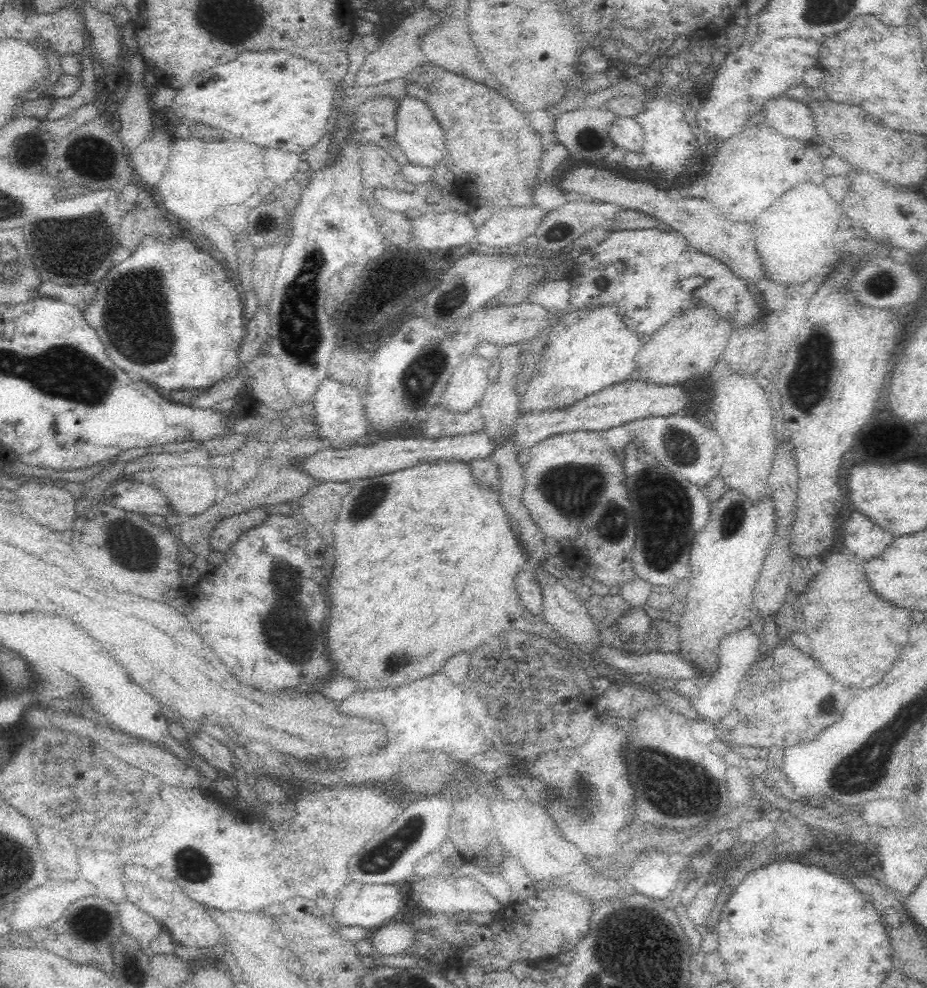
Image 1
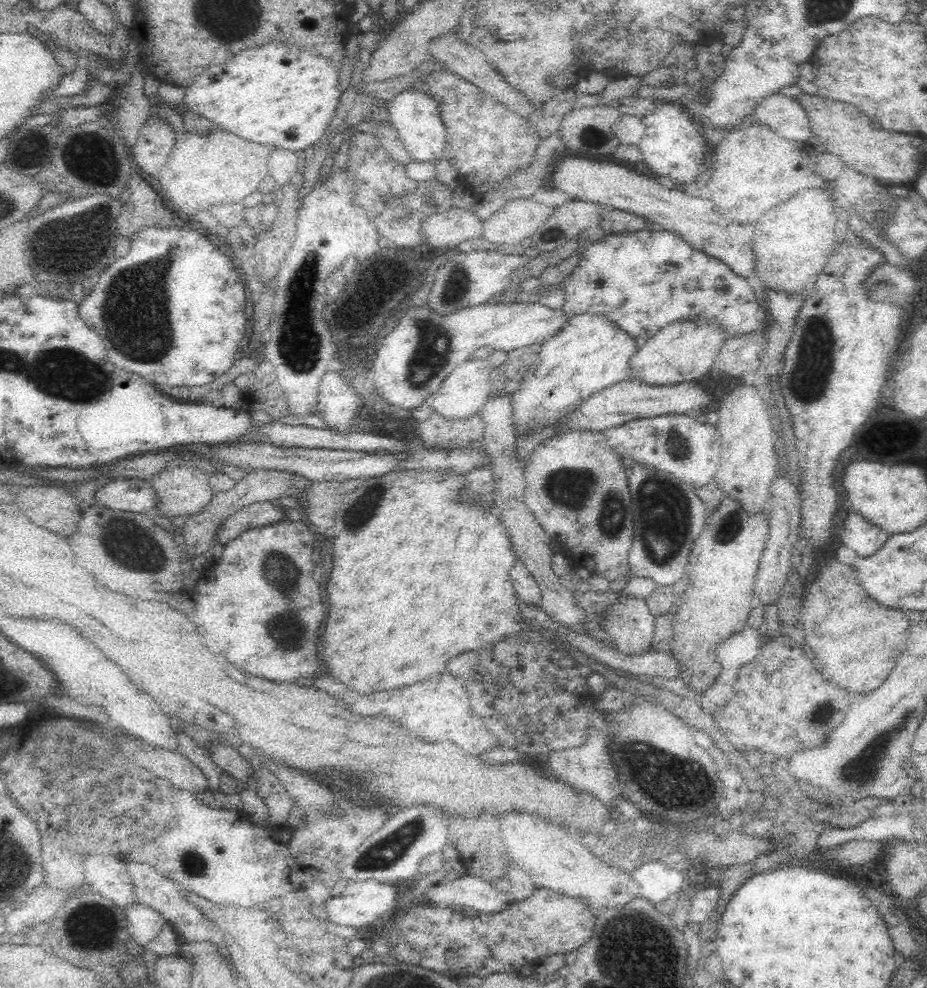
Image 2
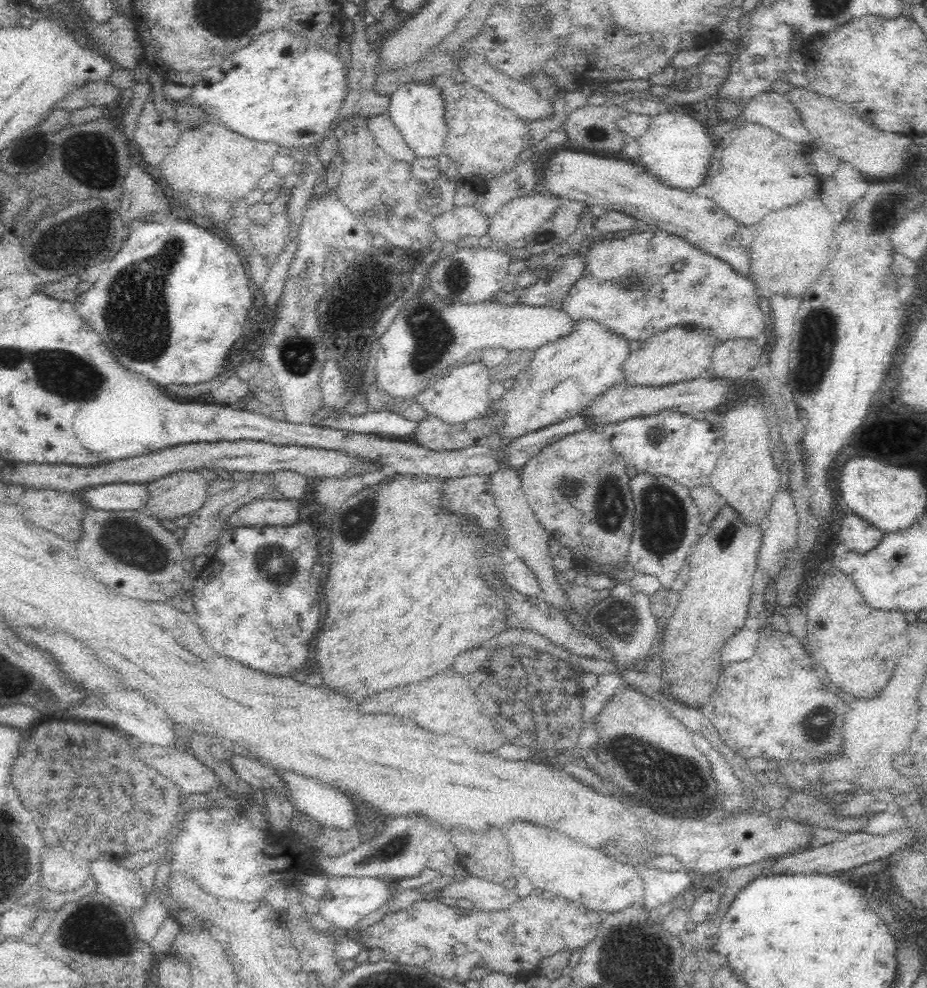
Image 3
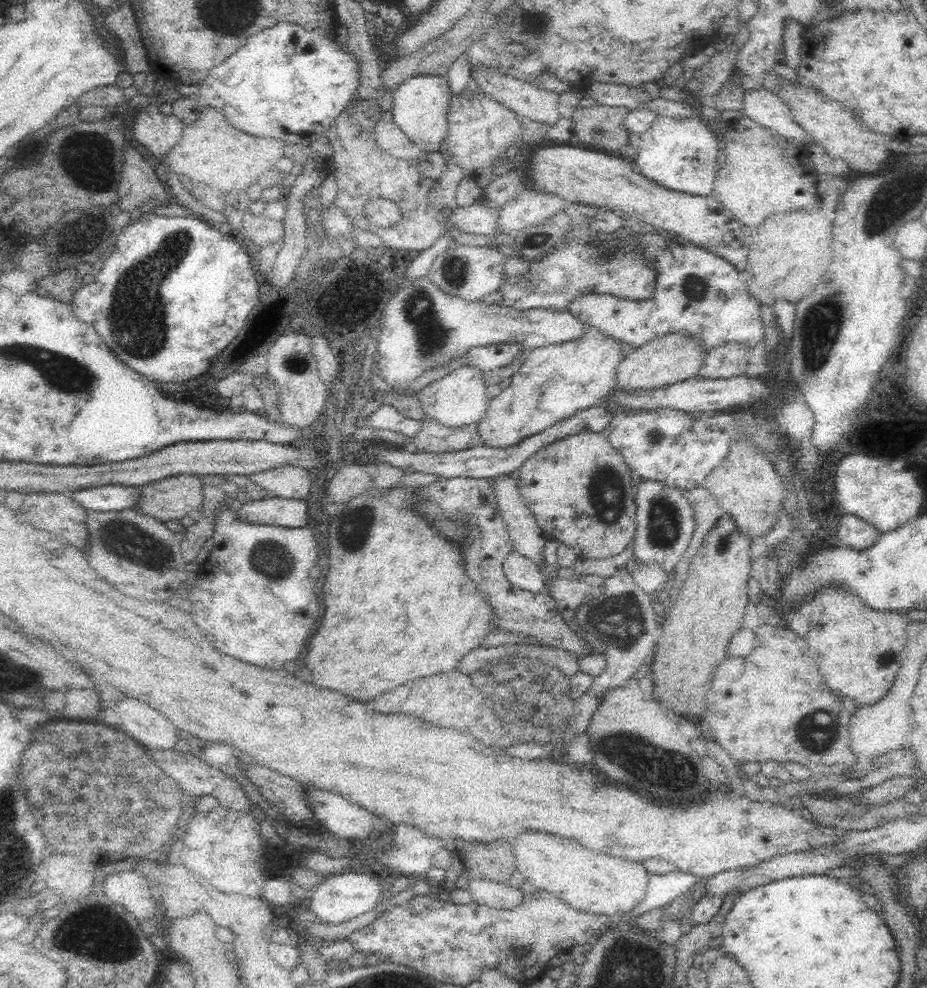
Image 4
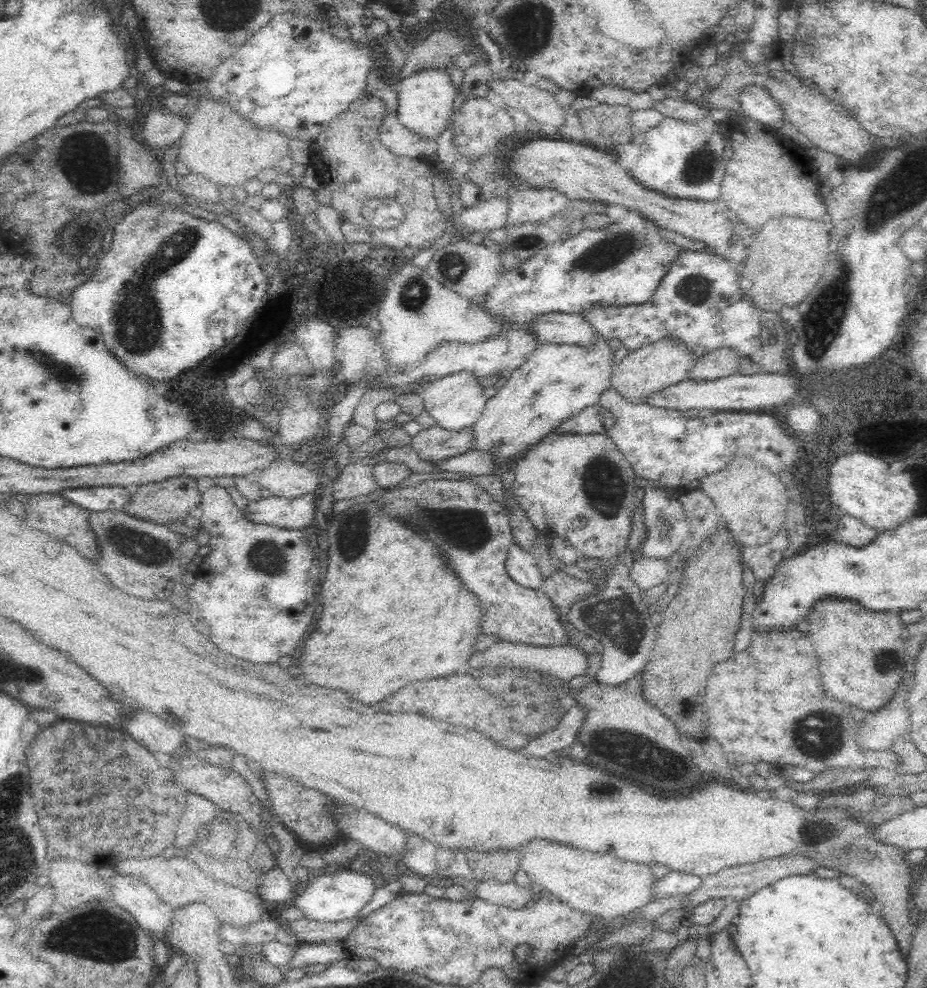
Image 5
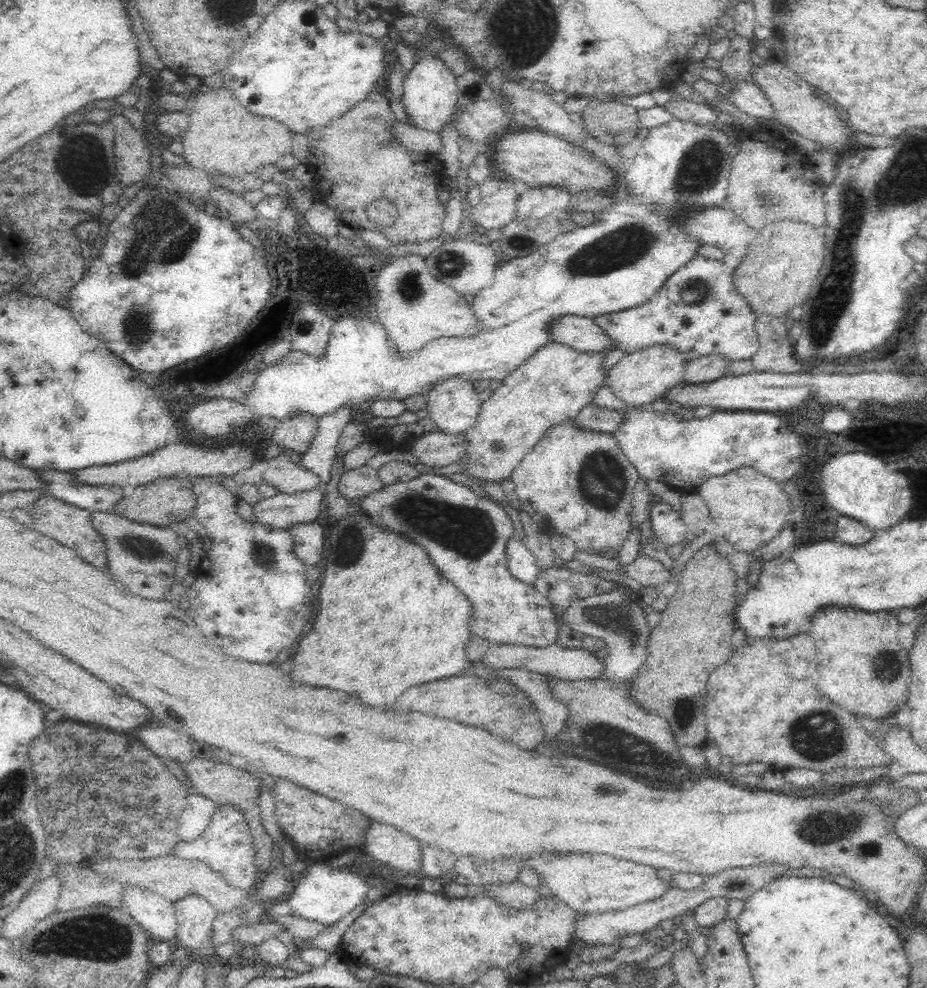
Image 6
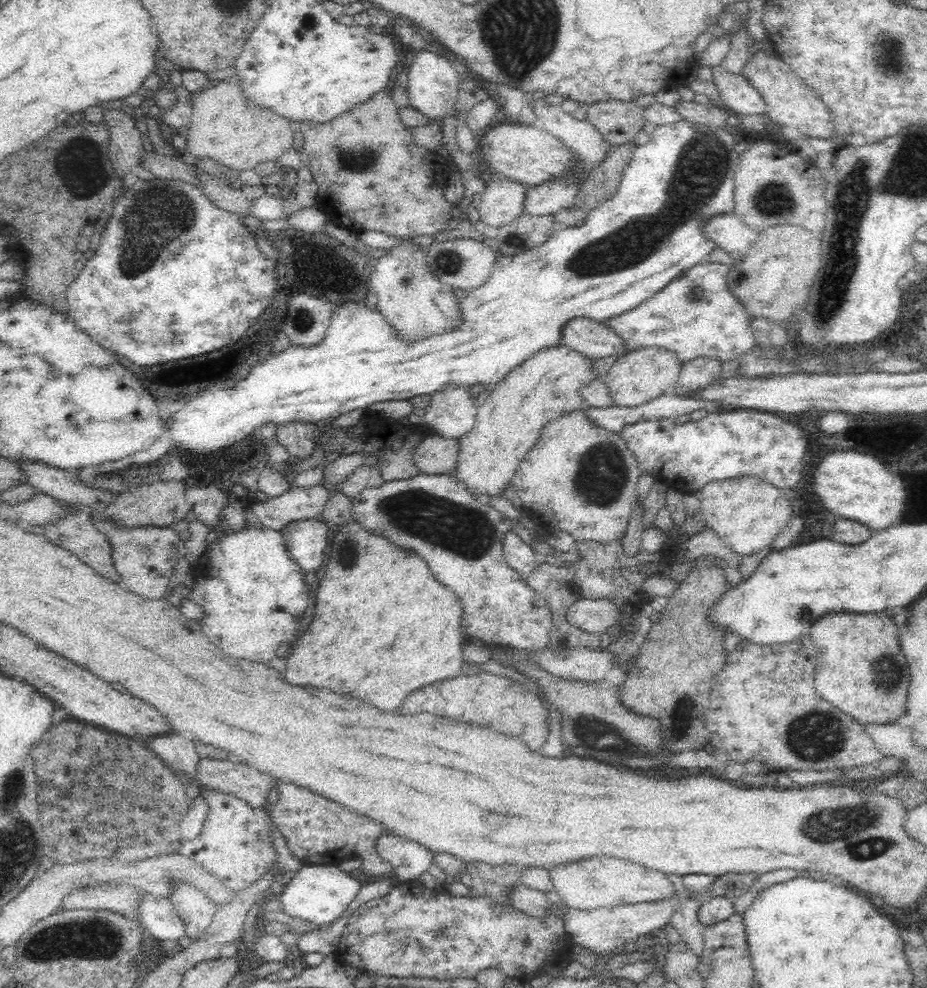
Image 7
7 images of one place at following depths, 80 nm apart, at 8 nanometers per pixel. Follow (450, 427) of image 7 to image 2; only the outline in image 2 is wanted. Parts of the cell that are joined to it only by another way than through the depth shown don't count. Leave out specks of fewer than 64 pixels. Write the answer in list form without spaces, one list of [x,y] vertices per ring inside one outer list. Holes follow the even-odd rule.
[[[470,358],[460,364],[444,382],[438,394],[425,400],[427,411],[434,410],[448,420],[468,418],[488,399],[490,366],[487,360]]]

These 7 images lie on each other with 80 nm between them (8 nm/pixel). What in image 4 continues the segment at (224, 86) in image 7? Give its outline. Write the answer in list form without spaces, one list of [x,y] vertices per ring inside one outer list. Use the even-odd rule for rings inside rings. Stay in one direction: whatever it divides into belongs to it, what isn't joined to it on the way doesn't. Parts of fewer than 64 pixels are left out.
[[[203,105],[198,120],[185,125],[180,142],[162,157],[164,168],[177,174],[181,182],[187,176],[194,184],[206,184],[218,190],[238,190],[256,184],[258,176],[272,170],[288,146],[282,144],[282,140],[249,136],[226,120],[215,108]]]

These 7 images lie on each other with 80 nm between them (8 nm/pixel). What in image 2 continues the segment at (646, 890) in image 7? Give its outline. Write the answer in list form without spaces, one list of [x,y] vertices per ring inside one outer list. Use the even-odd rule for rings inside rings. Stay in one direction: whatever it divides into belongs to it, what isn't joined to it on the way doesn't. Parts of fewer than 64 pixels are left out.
[[[508,812],[506,816],[500,816],[500,832],[502,832],[510,858],[524,872],[532,876],[538,888],[564,892],[574,898],[590,900],[592,906],[604,906],[604,908],[622,906],[640,894],[640,888],[638,884],[634,884],[631,876],[622,874],[618,868],[602,864],[598,858],[590,854],[588,848],[582,848],[560,826],[550,824],[548,820],[540,816],[524,814],[524,812]],[[552,876],[554,878],[558,876],[558,882],[554,882]]]

